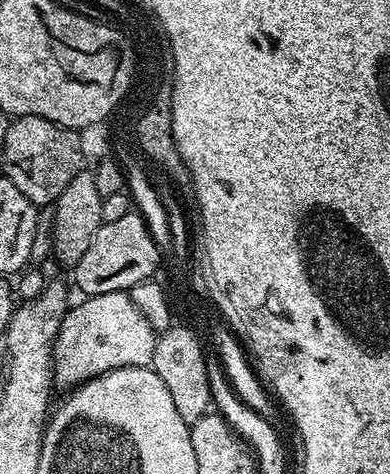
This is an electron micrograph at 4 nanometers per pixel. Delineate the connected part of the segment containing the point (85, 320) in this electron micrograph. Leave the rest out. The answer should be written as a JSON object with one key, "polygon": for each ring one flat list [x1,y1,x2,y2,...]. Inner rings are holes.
{"polygon":[[128,292,87,296,80,302,82,304,74,303,66,312,53,343,54,385,62,384,65,390,69,390,116,368,148,368,152,365,158,333,149,325,147,318,143,318,135,302,131,302]]}

